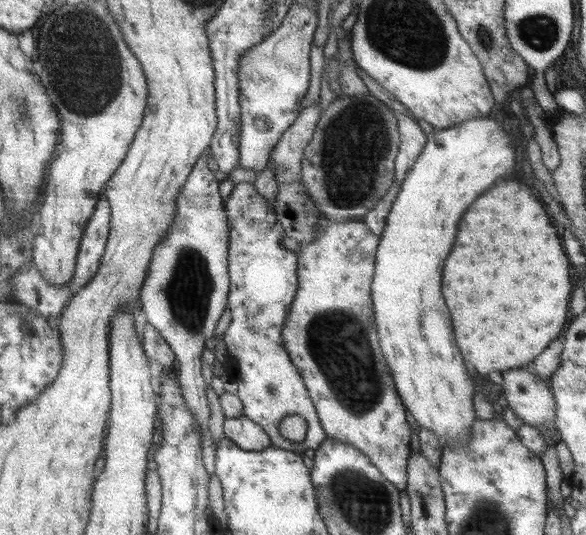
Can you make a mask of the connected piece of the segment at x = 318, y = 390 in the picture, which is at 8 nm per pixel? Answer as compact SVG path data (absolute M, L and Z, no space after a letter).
M320 220L320 238L300 246L300 290L284 324L286 348L306 380L330 438L362 450L400 490L408 490L412 426L398 394L376 320L374 280L382 234L366 222Z

